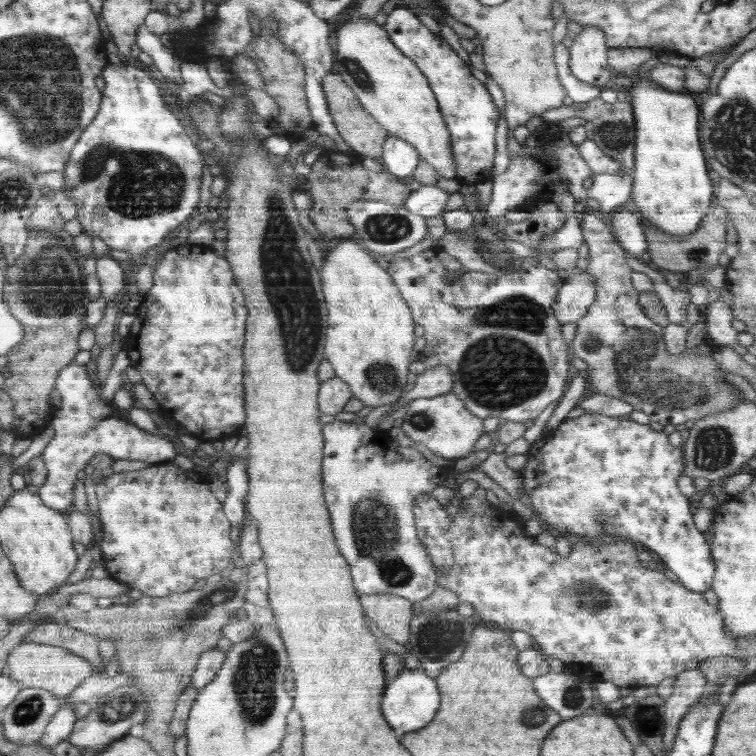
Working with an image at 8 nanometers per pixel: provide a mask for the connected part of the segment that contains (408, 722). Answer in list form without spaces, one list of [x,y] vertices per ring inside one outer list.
[[[406,669],[398,677],[389,683],[388,688],[384,691],[383,714],[388,724],[395,729],[395,732],[408,734],[424,728],[436,714],[440,702],[440,694],[436,688],[434,677],[426,674],[422,669]]]

